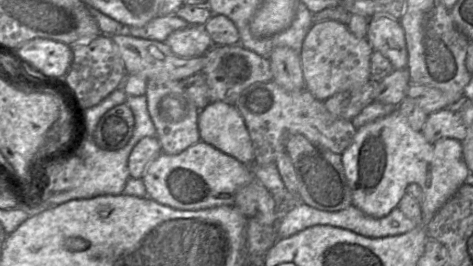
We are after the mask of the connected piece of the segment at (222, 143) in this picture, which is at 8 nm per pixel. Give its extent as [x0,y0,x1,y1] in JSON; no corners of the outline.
[199,103,254,166]

